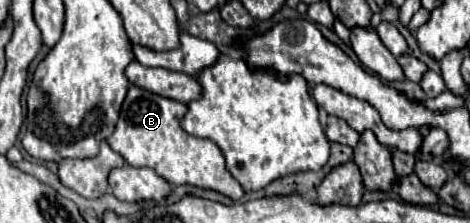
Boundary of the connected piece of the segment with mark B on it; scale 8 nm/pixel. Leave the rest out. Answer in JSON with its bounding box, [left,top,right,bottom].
[108,85,244,201]

